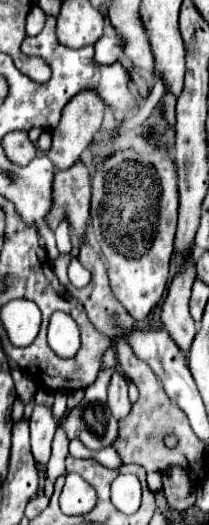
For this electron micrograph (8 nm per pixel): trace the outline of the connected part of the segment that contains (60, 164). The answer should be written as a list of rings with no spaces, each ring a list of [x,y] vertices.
[[[81,91],[81,95],[75,95],[63,109],[63,117],[61,123],[51,131],[53,135],[53,143],[51,149],[47,151],[47,157],[53,161],[53,165],[59,171],[69,169],[71,165],[75,165],[81,157],[81,153],[89,147],[89,143],[93,141],[95,133],[101,127],[103,121],[103,111],[105,111],[105,103],[101,103],[101,99],[97,99],[97,95],[93,95],[91,91]]]

